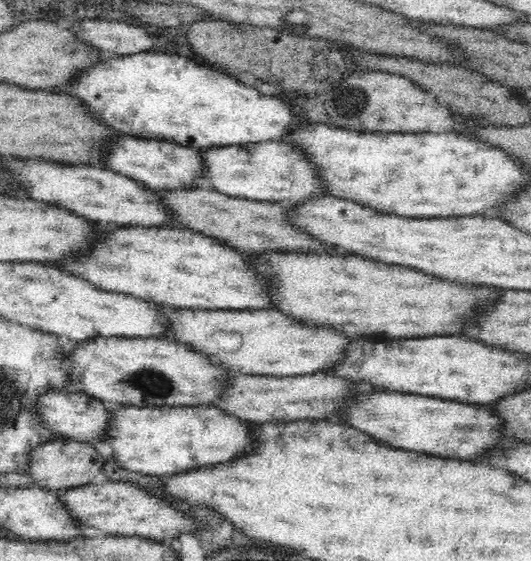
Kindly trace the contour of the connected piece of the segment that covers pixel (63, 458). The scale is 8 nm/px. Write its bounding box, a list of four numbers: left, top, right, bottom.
[27,437,105,492]

